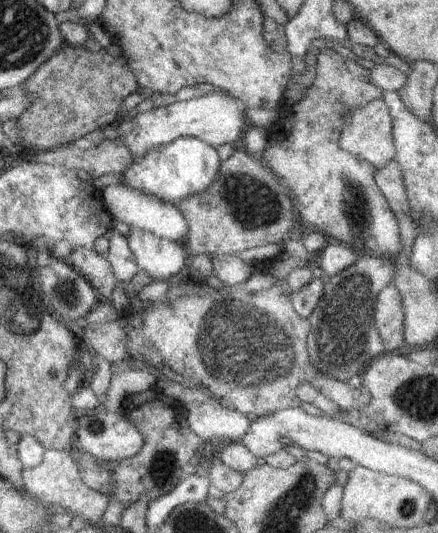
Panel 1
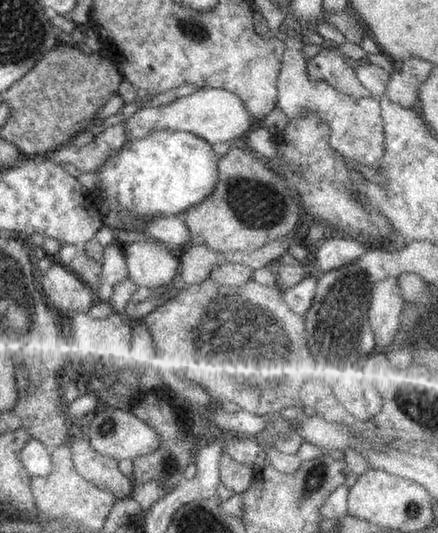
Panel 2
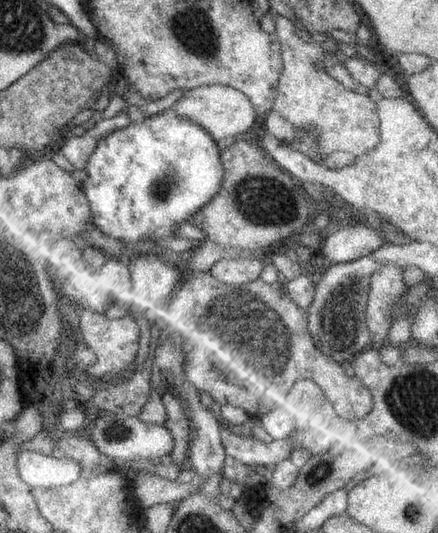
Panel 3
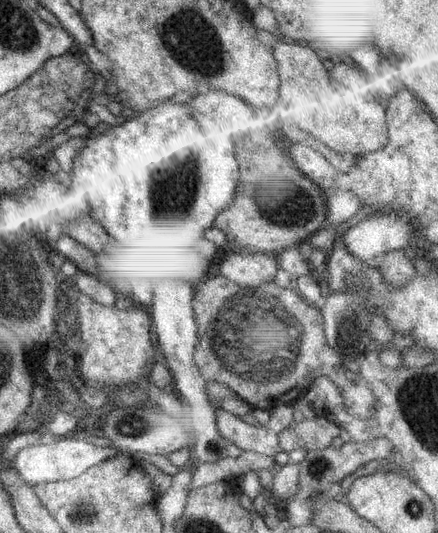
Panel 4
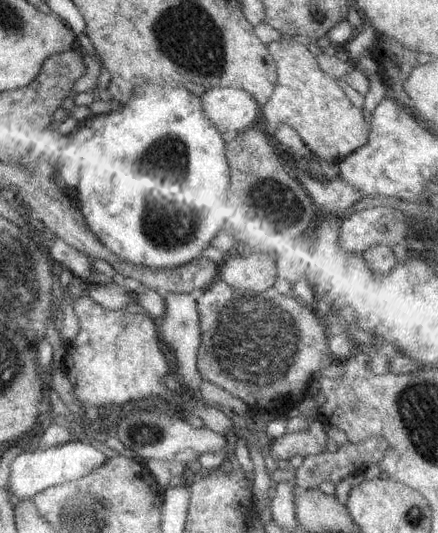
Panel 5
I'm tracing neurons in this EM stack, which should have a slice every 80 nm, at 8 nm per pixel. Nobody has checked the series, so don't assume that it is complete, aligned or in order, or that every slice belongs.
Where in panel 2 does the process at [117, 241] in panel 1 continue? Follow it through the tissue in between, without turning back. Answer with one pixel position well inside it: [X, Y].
[115, 270]

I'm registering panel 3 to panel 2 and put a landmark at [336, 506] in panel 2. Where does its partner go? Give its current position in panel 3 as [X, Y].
[336, 510]

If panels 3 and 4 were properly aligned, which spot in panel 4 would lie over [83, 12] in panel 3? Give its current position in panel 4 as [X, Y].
[81, 19]

